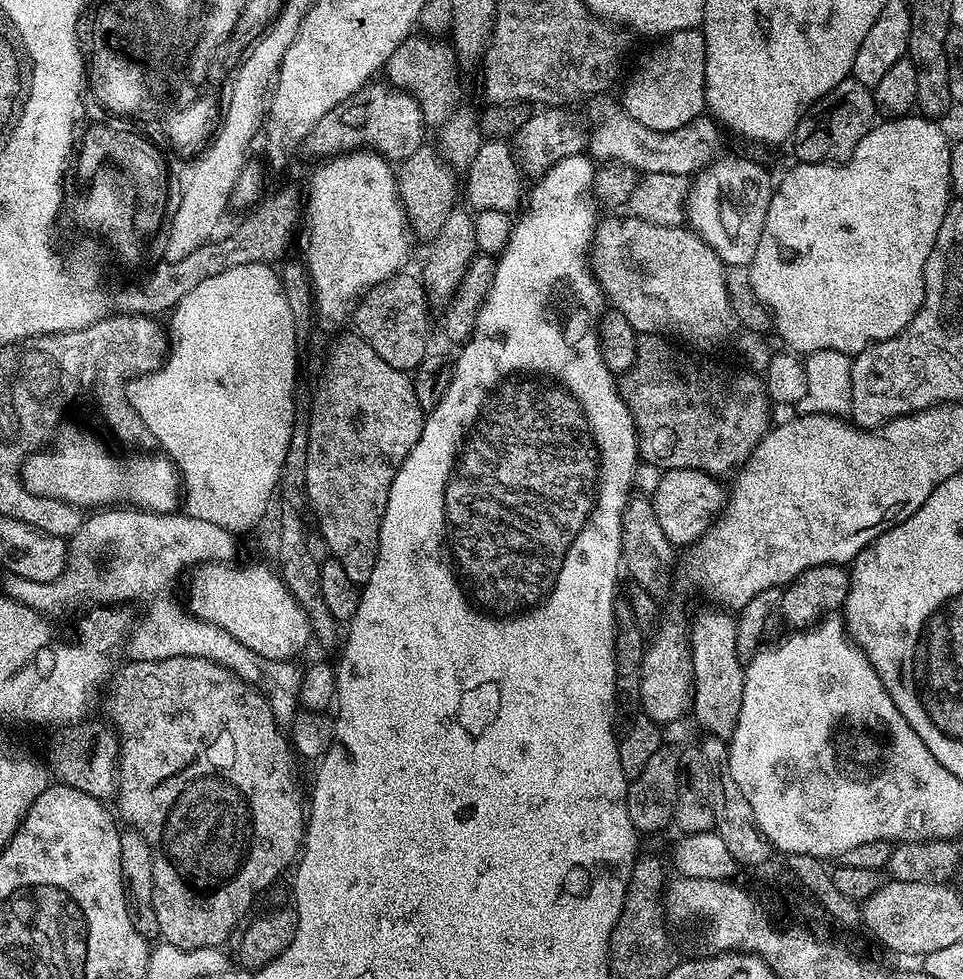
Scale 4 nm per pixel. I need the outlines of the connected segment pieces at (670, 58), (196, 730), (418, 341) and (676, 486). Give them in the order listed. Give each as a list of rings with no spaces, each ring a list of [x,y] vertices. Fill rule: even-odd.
[[[700,28],[671,33],[668,40],[632,77],[624,88],[623,111],[650,130],[669,132],[705,115],[706,38]]]
[[[179,656],[178,658],[166,658],[165,660],[132,660],[128,665],[121,670],[120,673],[115,673],[114,679],[111,681],[110,687],[113,690],[113,710],[110,713],[111,723],[114,725],[120,738],[120,770],[118,773],[118,801],[120,800],[119,815],[129,820],[131,827],[135,831],[141,832],[148,839],[148,844],[153,848],[152,857],[154,858],[154,870],[152,877],[154,878],[154,914],[158,914],[158,926],[160,927],[160,936],[163,943],[173,944],[187,952],[194,950],[202,950],[203,948],[220,948],[224,943],[233,936],[234,933],[241,927],[242,921],[249,915],[248,911],[252,908],[252,899],[259,892],[264,892],[284,871],[291,869],[297,863],[300,855],[300,850],[304,842],[304,830],[306,827],[306,796],[300,793],[300,784],[296,781],[296,764],[294,759],[293,749],[290,747],[290,740],[287,735],[280,733],[281,725],[278,723],[275,714],[272,713],[272,705],[269,697],[264,696],[260,692],[255,692],[250,685],[247,684],[243,675],[230,671],[228,668],[223,668],[220,664],[216,664],[212,660],[206,658],[194,658],[193,656]],[[212,808],[216,808],[216,812],[220,815],[220,856],[212,856]]]
[[[409,274],[391,276],[379,288],[372,289],[370,295],[357,307],[354,313],[359,339],[364,340],[397,372],[411,373],[429,355],[428,348],[428,304],[430,297],[424,285]]]
[[[669,468],[658,482],[657,492],[650,497],[658,523],[666,538],[675,546],[703,541],[709,528],[720,519],[726,503],[726,488],[715,476],[698,470]]]

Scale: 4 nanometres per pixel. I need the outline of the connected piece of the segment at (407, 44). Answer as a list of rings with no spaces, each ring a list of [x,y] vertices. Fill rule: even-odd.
[[[409,34],[400,43],[398,50],[390,54],[386,65],[387,79],[411,92],[420,103],[425,125],[443,126],[457,115],[460,104],[460,72],[456,69],[458,55],[451,43],[436,40],[431,44],[424,36]]]

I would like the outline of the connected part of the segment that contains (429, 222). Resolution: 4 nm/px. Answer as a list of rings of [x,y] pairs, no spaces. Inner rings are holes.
[[[426,142],[410,158],[401,161],[397,171],[400,200],[408,213],[413,233],[420,239],[431,240],[441,232],[446,218],[455,211],[456,200],[460,198],[460,184],[453,170],[446,164],[447,159]]]

